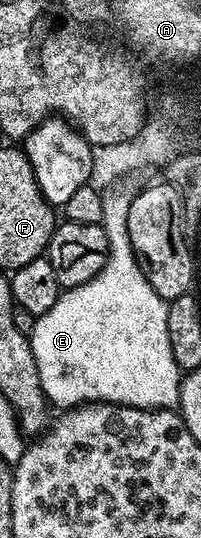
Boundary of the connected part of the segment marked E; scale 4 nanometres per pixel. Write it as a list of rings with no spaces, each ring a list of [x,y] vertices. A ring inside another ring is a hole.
[[[104,199],[104,217],[102,226],[108,238],[108,260],[106,265],[90,281],[86,281],[77,287],[67,288],[54,301],[54,305],[37,318],[35,327],[29,334],[31,348],[34,349],[35,364],[38,365],[39,379],[42,381],[45,400],[53,408],[71,409],[80,406],[81,403],[119,403],[122,407],[141,407],[147,411],[166,411],[175,408],[180,401],[180,380],[182,372],[180,366],[174,361],[170,353],[170,337],[166,333],[166,317],[168,316],[168,303],[150,285],[150,281],[144,276],[144,270],[140,268],[140,262],[136,260],[134,249],[130,245],[130,237],[127,235],[127,209],[128,199]]]

